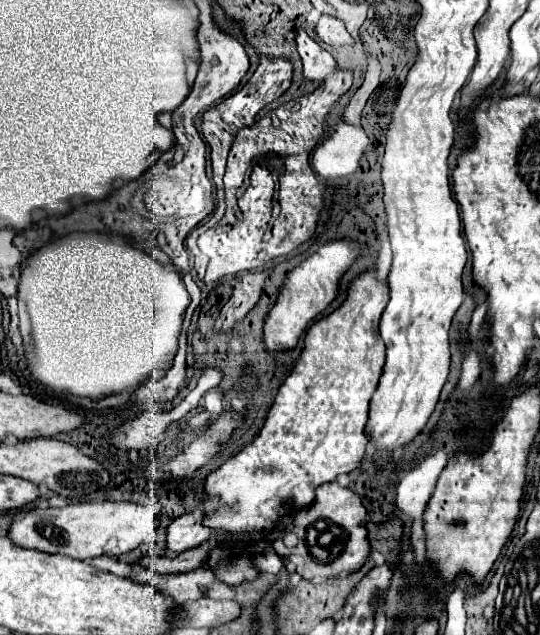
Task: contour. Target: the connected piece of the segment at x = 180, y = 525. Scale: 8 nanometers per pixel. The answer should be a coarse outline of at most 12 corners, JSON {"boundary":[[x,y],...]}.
{"boundary":[[201,511],[167,527],[167,551],[183,553],[209,539]]}

